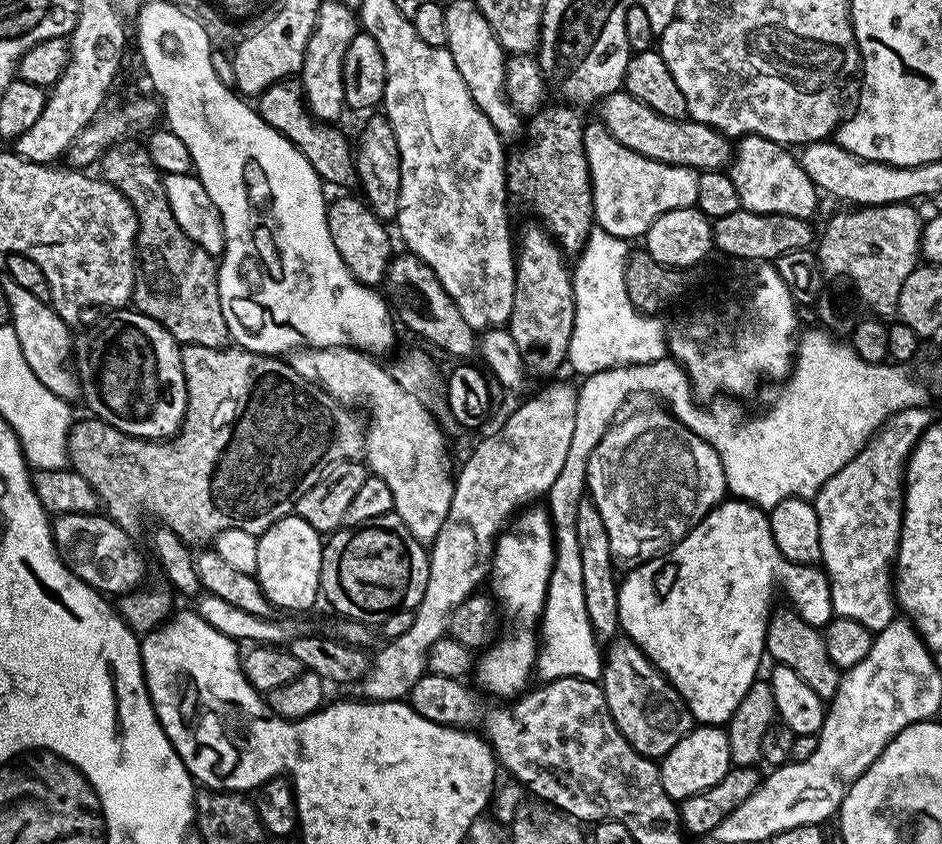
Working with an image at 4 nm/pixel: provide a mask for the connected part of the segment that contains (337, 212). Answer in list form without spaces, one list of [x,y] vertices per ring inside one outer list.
[[[359,195],[340,196],[328,204],[330,238],[334,238],[334,250],[342,254],[342,262],[350,274],[359,282],[369,286],[380,286],[388,275],[388,261],[394,255],[392,240],[388,237],[385,221],[379,220]]]

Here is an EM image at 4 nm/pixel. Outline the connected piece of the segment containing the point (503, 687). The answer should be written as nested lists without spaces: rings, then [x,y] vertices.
[[[529,506],[523,509],[496,537],[490,561],[490,592],[503,613],[505,610],[508,615],[516,616],[516,624],[520,628],[514,629],[512,634],[506,635],[502,640],[497,639],[489,644],[481,655],[485,656],[481,660],[479,658],[475,665],[475,683],[485,693],[493,692],[496,695],[493,697],[515,698],[529,687],[528,679],[533,679],[538,655],[538,636],[528,628],[535,624],[537,627],[538,621],[543,617],[544,599],[548,593],[552,563],[555,560],[556,542],[547,507]]]

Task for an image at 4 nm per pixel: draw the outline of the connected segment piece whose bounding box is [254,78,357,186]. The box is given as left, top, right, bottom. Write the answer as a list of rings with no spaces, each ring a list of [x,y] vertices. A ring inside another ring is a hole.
[[[289,78],[271,84],[266,91],[260,93],[254,107],[266,126],[278,130],[278,134],[286,137],[304,155],[306,162],[314,166],[325,185],[357,183],[353,145],[352,148],[348,145],[348,140],[339,132],[339,127],[321,123],[311,114],[305,105],[299,79]]]

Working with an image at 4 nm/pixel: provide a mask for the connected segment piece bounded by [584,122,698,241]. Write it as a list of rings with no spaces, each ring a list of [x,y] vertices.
[[[588,122],[584,126],[584,149],[592,178],[592,211],[595,227],[606,230],[618,238],[631,241],[632,236],[643,237],[648,228],[662,214],[679,208],[696,207],[698,198],[698,172],[695,168],[663,164],[622,146],[599,122]]]

